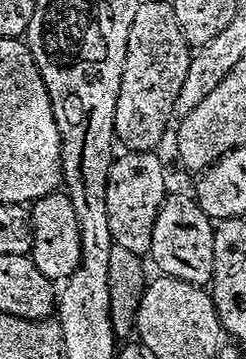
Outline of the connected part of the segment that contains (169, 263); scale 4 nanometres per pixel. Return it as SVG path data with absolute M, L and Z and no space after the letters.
M169 192L155 218L148 255L161 274L196 286L205 286L211 282L213 273L214 235L213 220L198 206L189 192Z

